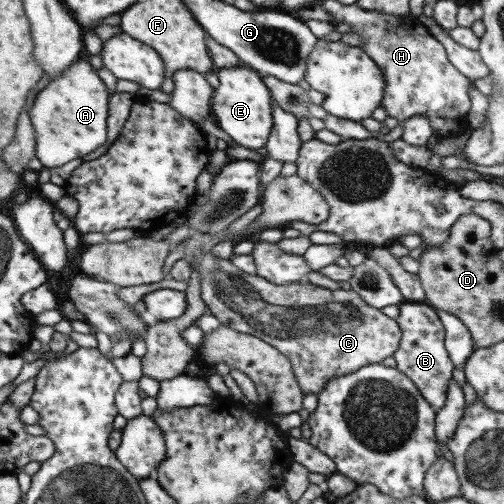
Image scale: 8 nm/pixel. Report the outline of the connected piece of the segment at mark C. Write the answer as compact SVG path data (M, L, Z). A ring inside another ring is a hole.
M204 249L186 255L192 271L201 281L201 299L208 312L214 315L222 326L244 334L252 334L275 346L290 359L293 371L306 394L318 394L334 377L353 373L367 364L380 364L388 356L393 356L399 347L401 330L399 325L382 314L380 309L370 306L355 290L330 290L314 286L306 281L277 285L258 275L242 272L230 259L216 258Z

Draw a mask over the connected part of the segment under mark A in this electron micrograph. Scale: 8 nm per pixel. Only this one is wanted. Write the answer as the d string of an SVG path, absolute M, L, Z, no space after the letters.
M77 61L56 76L34 100L30 110L36 132L36 158L51 170L90 154L106 142L108 90L89 62Z

